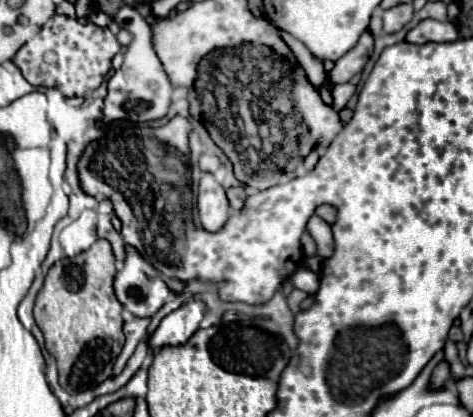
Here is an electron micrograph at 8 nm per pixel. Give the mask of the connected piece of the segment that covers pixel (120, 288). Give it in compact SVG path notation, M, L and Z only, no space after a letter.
M126 246L124 268L114 276L114 292L120 304L140 318L154 316L170 296L170 288L158 270L132 246Z

